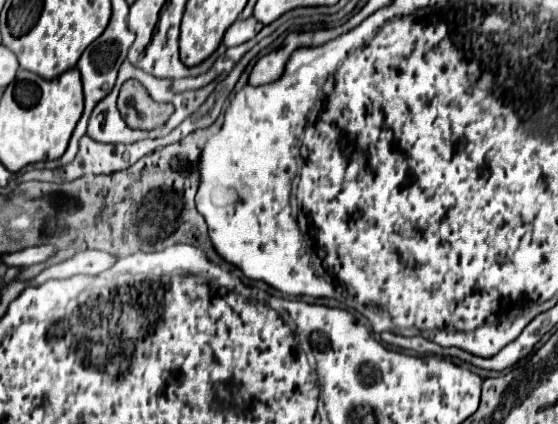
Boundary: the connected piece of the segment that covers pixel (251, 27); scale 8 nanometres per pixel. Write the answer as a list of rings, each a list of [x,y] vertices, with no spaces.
[[[246,18],[246,20],[236,20],[224,34],[224,44],[230,46],[238,46],[242,42],[248,42],[250,38],[254,38],[258,32],[262,30],[262,24],[256,18]]]

